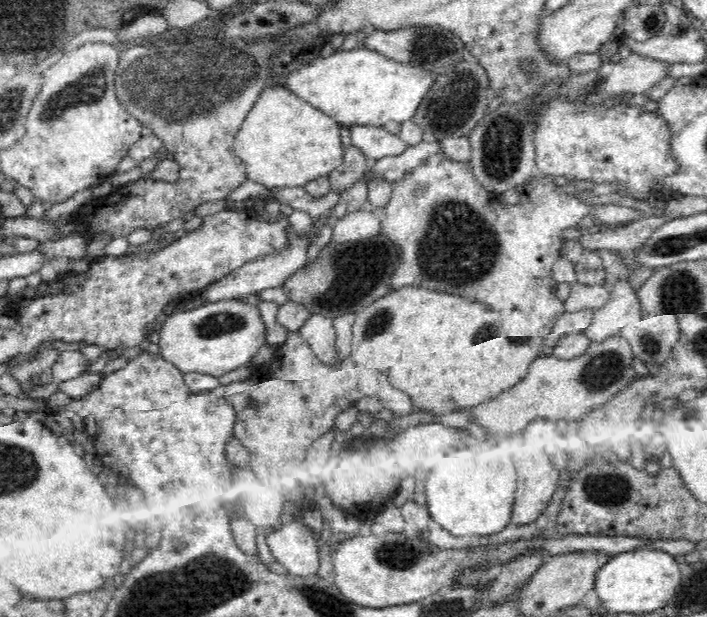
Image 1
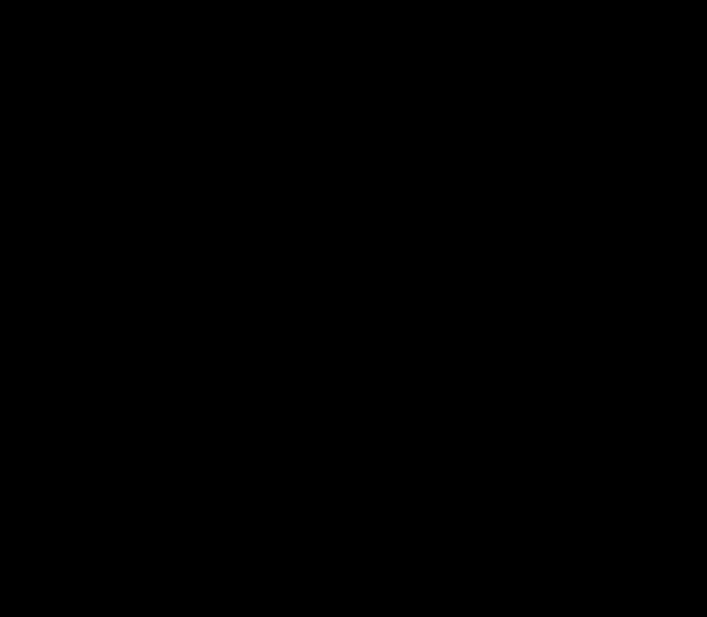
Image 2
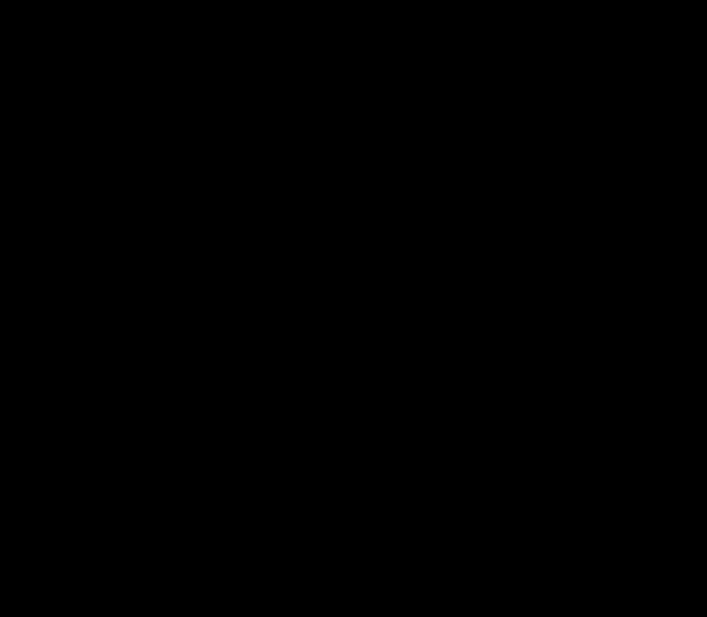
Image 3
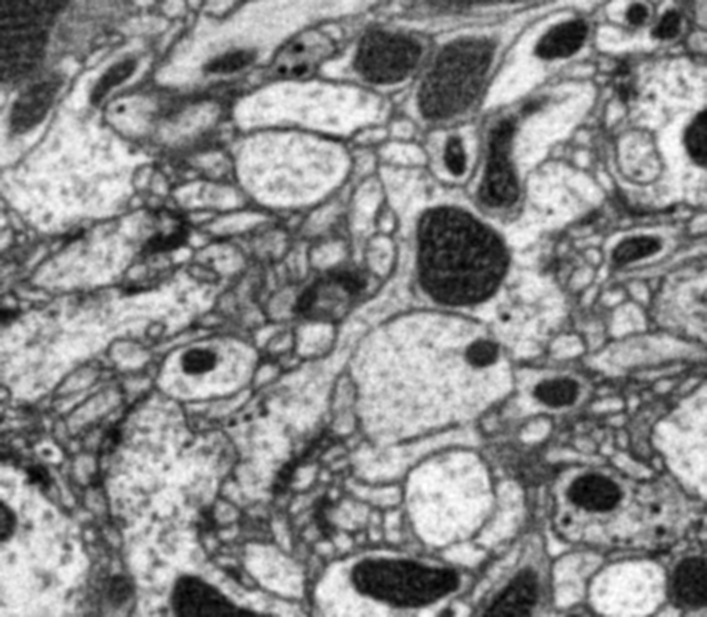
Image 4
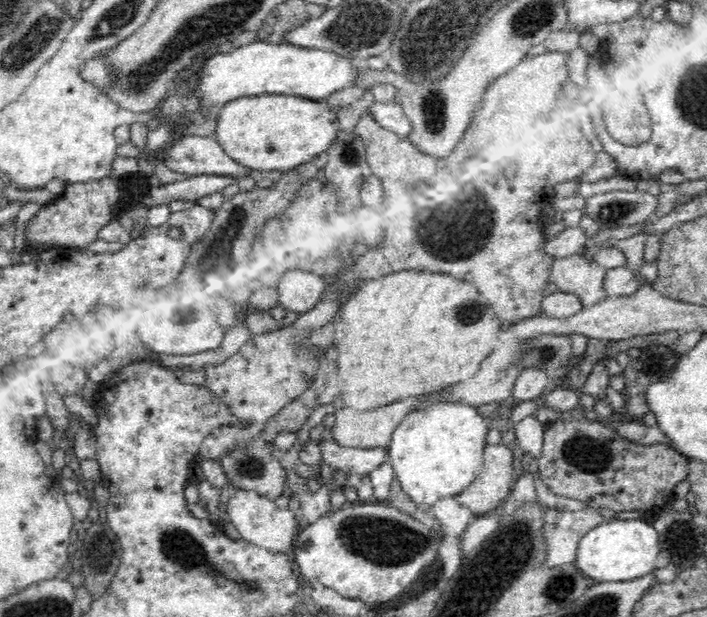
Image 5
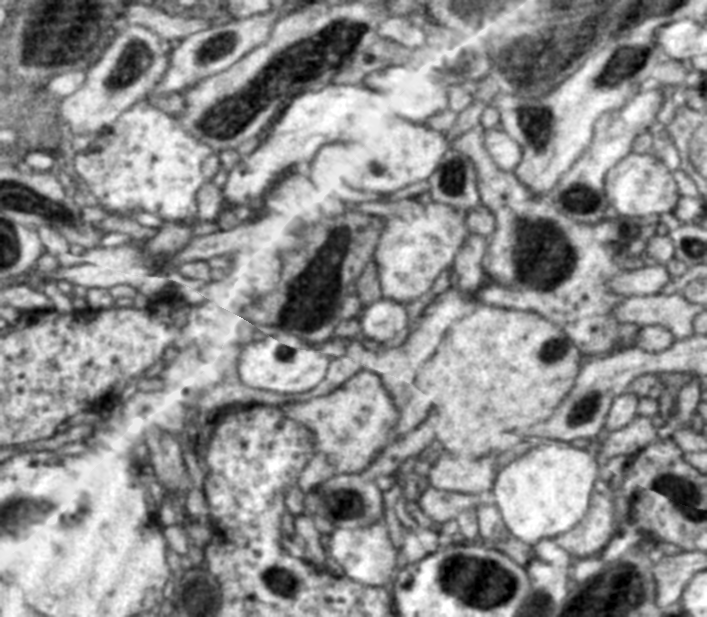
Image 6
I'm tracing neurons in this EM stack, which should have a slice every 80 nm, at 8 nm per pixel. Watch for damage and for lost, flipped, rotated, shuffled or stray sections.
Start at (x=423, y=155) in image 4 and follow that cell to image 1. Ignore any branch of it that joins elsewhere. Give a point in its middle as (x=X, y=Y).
(x=376, y=142)

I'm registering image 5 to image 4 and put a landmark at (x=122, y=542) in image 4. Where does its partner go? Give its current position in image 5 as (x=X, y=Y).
(x=109, y=493)

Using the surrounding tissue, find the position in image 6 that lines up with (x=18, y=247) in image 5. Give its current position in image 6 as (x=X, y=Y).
(x=125, y=285)

